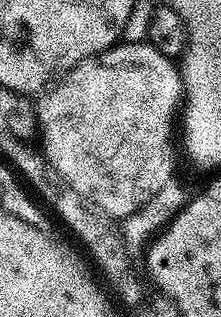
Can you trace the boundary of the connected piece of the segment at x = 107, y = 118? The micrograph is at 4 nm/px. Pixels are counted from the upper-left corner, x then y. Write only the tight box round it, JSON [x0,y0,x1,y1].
[36,40,182,220]

